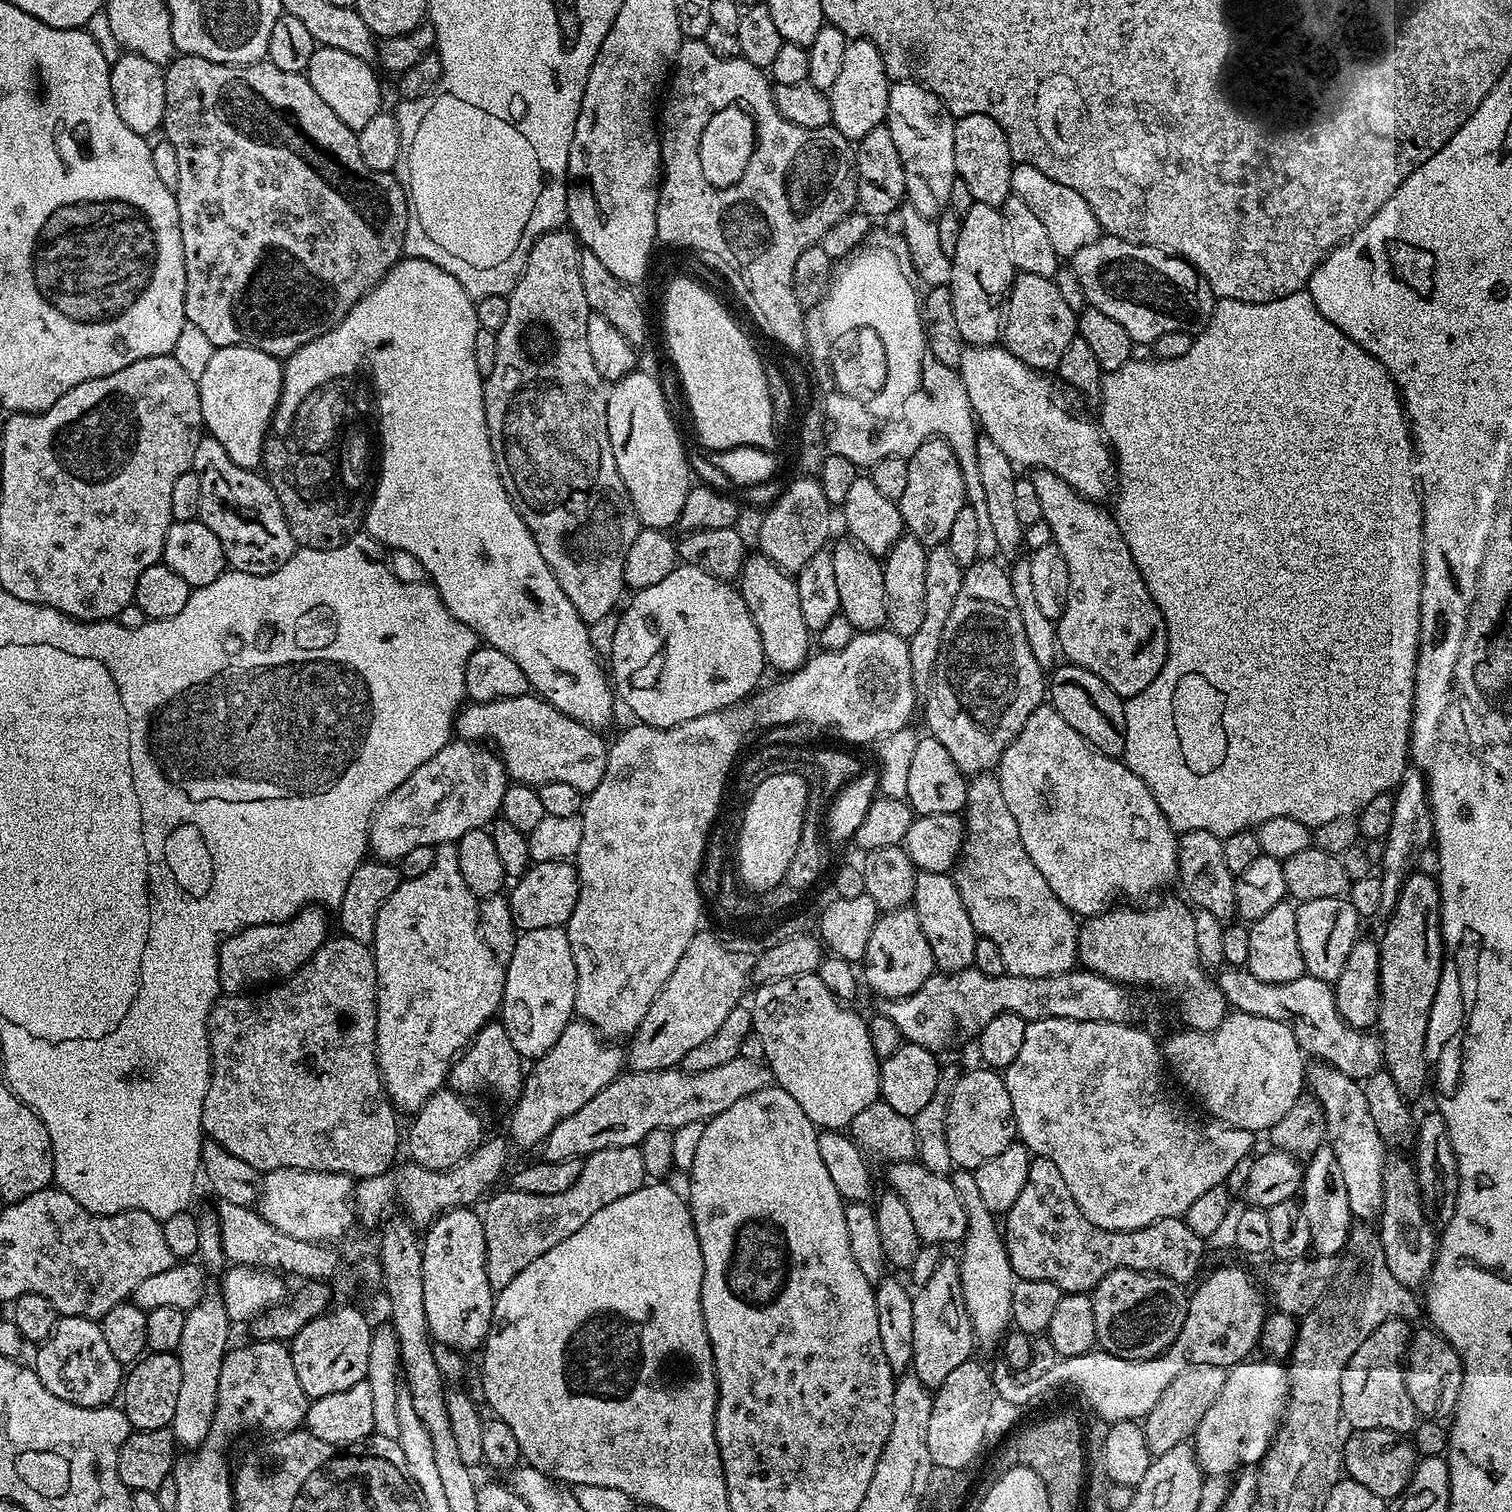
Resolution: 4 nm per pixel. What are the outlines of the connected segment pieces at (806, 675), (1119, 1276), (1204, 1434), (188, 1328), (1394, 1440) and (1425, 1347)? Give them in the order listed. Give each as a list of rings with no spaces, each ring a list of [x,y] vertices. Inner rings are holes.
[[[891,630],[857,632],[842,650],[823,650],[809,655],[797,672],[789,672],[777,684],[769,686],[764,698],[756,706],[756,720],[768,728],[779,724],[817,724],[820,728],[833,728],[844,740],[852,744],[868,744],[883,736],[909,727],[914,704],[918,702],[918,689],[912,684],[908,641]]]
[[[1123,1268],[1122,1270],[1114,1270],[1110,1274],[1106,1274],[1106,1278],[1102,1278],[1102,1282],[1098,1282],[1098,1286],[1092,1289],[1090,1293],[1092,1305],[1094,1306],[1094,1330],[1096,1331],[1097,1345],[1105,1352],[1116,1355],[1118,1358],[1128,1360],[1148,1360],[1162,1355],[1165,1350],[1176,1341],[1184,1325],[1184,1319],[1188,1313],[1188,1301],[1186,1299],[1186,1292],[1184,1291],[1185,1289],[1177,1284],[1175,1280],[1170,1280],[1166,1276],[1158,1276],[1151,1272],[1135,1272],[1129,1268]]]
[[[1268,1358],[1241,1362],[1228,1372],[1222,1394],[1206,1410],[1194,1437],[1196,1460],[1208,1476],[1227,1477],[1245,1466],[1254,1466],[1272,1444],[1288,1407],[1288,1374],[1285,1365]]]
[[[212,1294],[205,1295],[196,1305],[186,1312],[186,1326],[182,1330],[182,1342],[178,1349],[180,1365],[182,1366],[182,1387],[178,1390],[178,1406],[174,1410],[174,1418],[171,1422],[171,1430],[176,1435],[177,1445],[188,1447],[188,1450],[199,1448],[200,1444],[208,1436],[212,1428],[214,1410],[218,1402],[218,1374],[222,1374],[222,1362],[229,1351],[228,1327],[230,1321],[228,1311],[224,1309],[223,1299],[212,1297]]]
[[[1390,1430],[1353,1431],[1352,1437],[1342,1444],[1342,1468],[1347,1479],[1362,1482],[1366,1490],[1378,1494],[1385,1502],[1391,1502],[1401,1496],[1416,1469],[1418,1453],[1411,1441],[1401,1433]]]
[[[1423,1326],[1411,1333],[1408,1341],[1408,1354],[1404,1366],[1406,1378],[1406,1394],[1410,1394],[1410,1402],[1414,1402],[1417,1413],[1424,1418],[1448,1418],[1456,1408],[1458,1394],[1462,1390],[1464,1363],[1460,1355],[1446,1342],[1435,1328]]]

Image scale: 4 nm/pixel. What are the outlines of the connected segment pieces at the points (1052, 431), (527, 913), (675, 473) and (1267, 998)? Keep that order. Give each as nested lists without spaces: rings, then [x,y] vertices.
[[[1002,346],[965,347],[958,371],[983,435],[994,438],[995,444],[1002,449],[1002,454],[1006,454],[1006,458],[1010,458],[1013,464],[1021,469],[1028,468],[1027,470],[1050,470],[1087,500],[1103,501],[1103,496],[1108,491],[1108,495],[1113,491],[1114,453],[1106,443],[1101,429],[1093,421],[1092,425],[1090,421],[1075,416],[1068,409],[1067,398],[1048,381],[1051,379],[1045,373],[1026,366],[1026,362],[1014,358],[1014,354],[1010,354]]]
[[[572,860],[532,864],[528,871],[513,884],[516,885],[513,886],[512,892],[507,893],[508,905],[520,932],[559,928],[567,925],[569,918],[574,914],[574,906],[578,902],[580,879]]]
[[[634,370],[629,376],[611,385],[608,393],[608,433],[610,446],[614,450],[614,462],[618,466],[618,474],[622,474],[622,482],[630,494],[630,502],[634,502],[634,510],[638,514],[641,525],[645,528],[668,530],[675,525],[682,514],[682,505],[686,503],[686,494],[690,487],[688,481],[688,456],[684,453],[684,444],[680,441],[680,432],[672,421],[670,402],[664,396],[662,386],[657,377],[650,371]]]
[[[1229,967],[1224,971],[1219,973],[1221,976],[1218,976],[1218,983],[1222,994],[1236,1012],[1258,1018],[1274,1018],[1274,1022],[1289,1024],[1292,1034],[1300,1044],[1301,1053],[1308,1055],[1309,1052],[1312,1058],[1332,1064],[1334,1070],[1342,1070],[1342,1074],[1357,1082],[1381,1071],[1382,1049],[1379,1039],[1344,1021],[1342,1014],[1338,1014],[1338,1006],[1334,1002],[1332,984],[1329,981],[1305,974],[1294,978],[1294,982],[1271,984],[1254,978],[1254,974],[1244,968]]]

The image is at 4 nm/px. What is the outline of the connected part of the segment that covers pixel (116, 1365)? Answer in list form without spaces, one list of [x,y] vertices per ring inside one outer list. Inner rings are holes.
[[[60,1316],[52,1335],[35,1350],[37,1350],[34,1361],[36,1373],[42,1386],[46,1386],[46,1390],[50,1390],[54,1398],[62,1398],[74,1406],[83,1408],[103,1408],[111,1405],[115,1401],[112,1400],[115,1396],[117,1399],[121,1395],[126,1368],[118,1362],[118,1358],[114,1358],[114,1353],[110,1351],[110,1346],[102,1335],[97,1321],[87,1320],[81,1316]]]

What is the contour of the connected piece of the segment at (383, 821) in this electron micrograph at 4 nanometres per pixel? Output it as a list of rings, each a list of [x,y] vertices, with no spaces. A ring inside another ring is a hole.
[[[453,739],[380,803],[368,825],[371,855],[385,862],[399,862],[418,846],[450,844],[470,830],[491,825],[497,819],[502,794],[506,794],[509,783],[504,763],[491,747]]]

